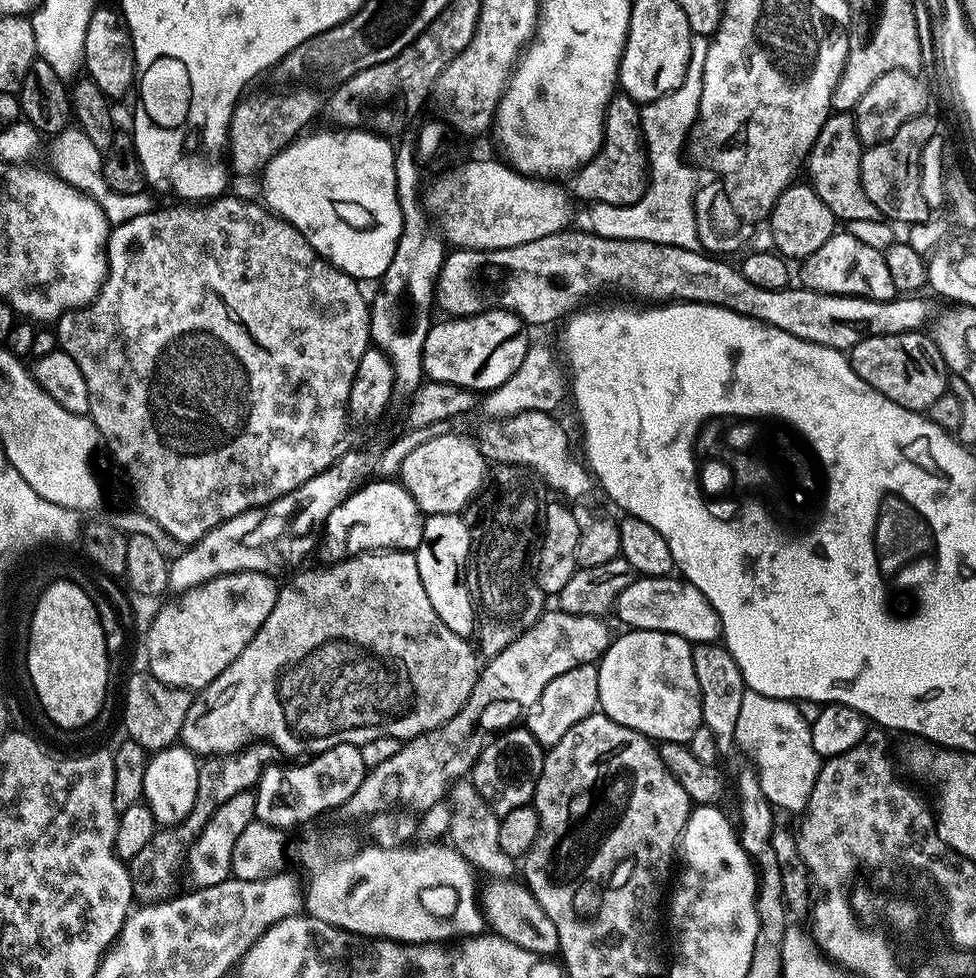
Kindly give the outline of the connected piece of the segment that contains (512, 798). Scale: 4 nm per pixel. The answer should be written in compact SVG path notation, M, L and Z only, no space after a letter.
M513 726L493 735L484 744L482 754L478 754L470 773L472 785L499 817L510 814L510 810L531 805L542 774L544 753L545 749L528 733L527 727Z

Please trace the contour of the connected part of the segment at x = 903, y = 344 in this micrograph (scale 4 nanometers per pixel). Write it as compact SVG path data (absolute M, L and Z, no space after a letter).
M920 330L859 340L850 350L852 369L862 382L874 386L878 394L886 394L890 402L898 402L898 406L909 408L911 412L923 413L946 391L944 359L936 354L931 360L924 353L924 348L931 349L933 344L931 335Z

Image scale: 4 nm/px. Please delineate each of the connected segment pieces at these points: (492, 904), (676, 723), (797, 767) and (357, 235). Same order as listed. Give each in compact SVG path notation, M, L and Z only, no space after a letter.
M492 878L488 882L489 884L485 888L481 887L478 892L478 903L487 927L495 935L514 942L514 946L522 946L522 950L537 952L545 958L559 953L558 930L554 930L554 922L550 922L546 910L538 906L529 888L516 878Z
M658 630L621 631L621 636L611 641L598 661L598 708L614 722L633 728L653 742L688 744L694 732L702 725L702 698L698 677L694 670L693 645L678 634Z
M747 691L742 695L739 709L735 747L749 756L751 767L756 769L762 794L777 809L803 813L808 807L810 790L820 773L822 757L814 750L809 721L791 700L766 698L766 694Z
M367 130L332 131L336 132L316 132L313 136L308 136L309 134L301 135L293 140L288 147L281 150L262 169L262 177L264 176L264 197L262 197L262 200L271 211L283 217L284 220L289 220L304 235L306 242L310 242L310 246L314 246L316 253L324 260L330 261L338 270L342 270L347 276L353 276L358 282L365 282L364 280L379 281L390 266L390 258L394 258L398 238L404 229L404 215L400 209L400 199L396 193L396 148L391 139Z

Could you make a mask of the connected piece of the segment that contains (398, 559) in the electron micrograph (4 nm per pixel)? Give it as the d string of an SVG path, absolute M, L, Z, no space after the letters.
M415 551L364 552L360 556L351 556L349 560L337 560L324 567L328 568L312 568L309 572L297 571L297 576L285 588L283 585L277 591L270 618L262 622L258 634L254 634L246 650L242 650L242 654L238 654L238 658L234 658L234 662L230 662L230 666L226 666L226 670L222 670L222 674L214 678L214 682L210 682L193 695L190 710L186 710L186 722L182 722L180 731L179 743L183 747L196 753L197 757L207 758L223 756L226 752L239 752L241 748L247 748L253 742L267 742L280 749L285 757L300 758L305 754L325 752L339 744L359 746L367 740L383 736L398 738L401 742L410 740L418 734L442 726L462 710L462 706L470 698L470 690L474 690L474 682L480 676L482 660L477 649L473 645L472 649L465 637L454 634L454 630L450 630L450 626L446 626L446 622L438 618L430 597L426 595L426 586L422 586L422 578L418 578Z

